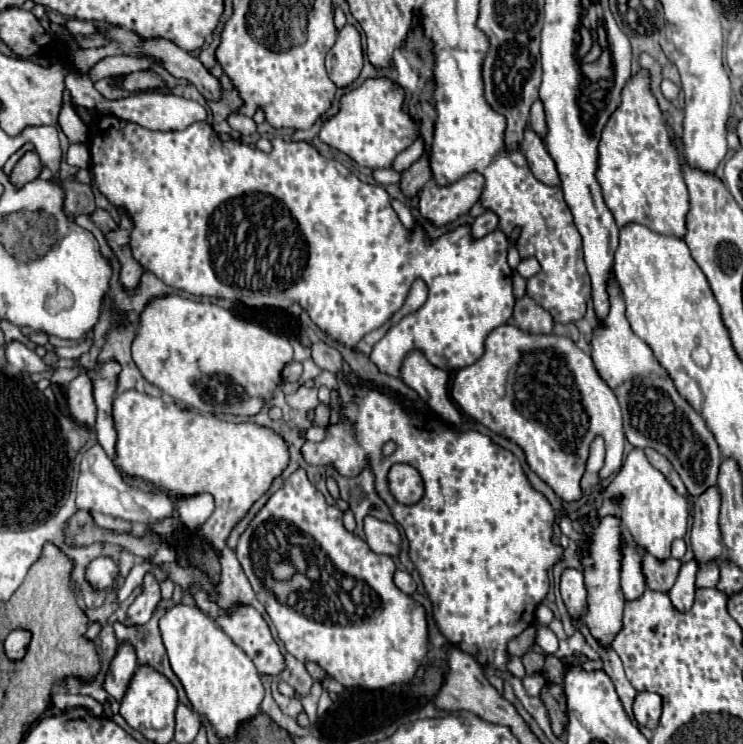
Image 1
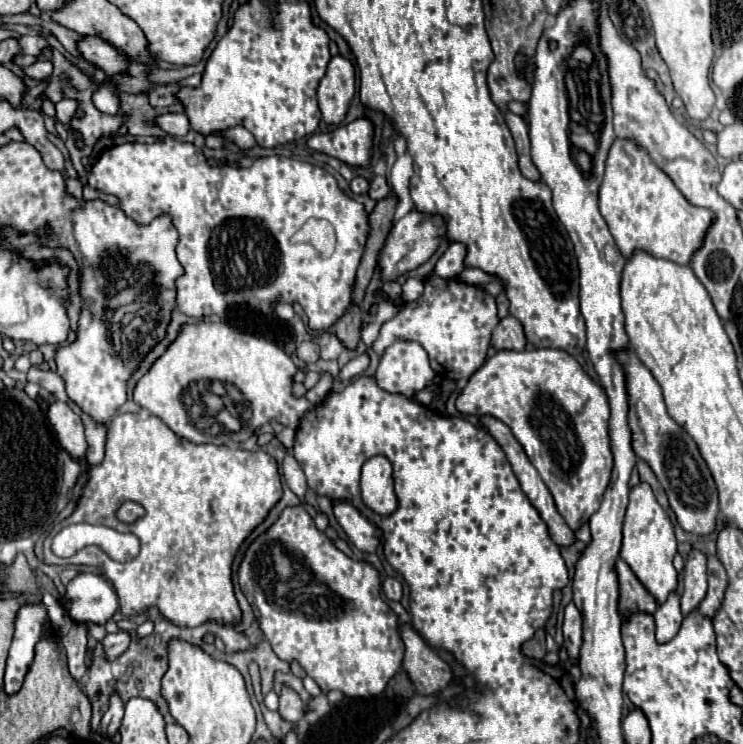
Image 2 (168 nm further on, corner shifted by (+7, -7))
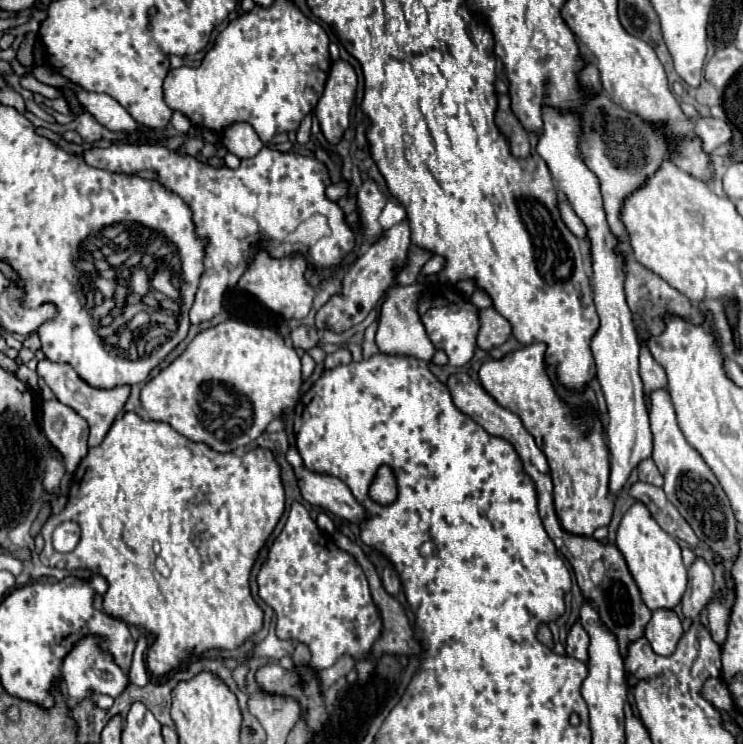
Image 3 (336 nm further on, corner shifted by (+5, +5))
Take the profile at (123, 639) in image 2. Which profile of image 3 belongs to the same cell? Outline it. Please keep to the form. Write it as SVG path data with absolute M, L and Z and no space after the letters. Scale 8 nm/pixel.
M87 636L65 658L65 662L63 662L63 682L65 682L65 696L69 700L81 702L81 700L89 698L93 692L97 692L97 694L109 694L109 696L117 698L127 688L129 678L111 660L111 656L107 656L107 652L103 652L99 648L99 638L97 636Z

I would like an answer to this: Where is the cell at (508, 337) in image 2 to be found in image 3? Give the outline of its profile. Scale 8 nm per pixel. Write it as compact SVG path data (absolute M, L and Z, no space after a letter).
M479 308L479 334L477 334L477 346L481 350L493 350L507 342L511 336L511 324L503 320L493 308Z

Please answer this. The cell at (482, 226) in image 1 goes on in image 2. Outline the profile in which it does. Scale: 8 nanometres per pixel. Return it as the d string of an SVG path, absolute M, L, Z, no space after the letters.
M453 242L449 244L447 252L439 258L433 272L441 278L453 278L465 270L465 256L467 256L467 246L463 242Z

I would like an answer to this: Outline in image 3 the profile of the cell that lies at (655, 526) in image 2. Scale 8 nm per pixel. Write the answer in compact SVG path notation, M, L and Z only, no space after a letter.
M633 504L623 516L617 530L617 548L621 550L627 568L639 586L641 598L651 612L659 608L673 610L681 602L687 588L687 568L681 560L681 548L673 536L661 530L645 504Z

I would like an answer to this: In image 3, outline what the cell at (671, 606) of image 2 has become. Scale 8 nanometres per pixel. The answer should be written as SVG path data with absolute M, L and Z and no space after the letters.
M653 612L645 628L645 638L659 656L671 656L683 636L683 626L675 612Z

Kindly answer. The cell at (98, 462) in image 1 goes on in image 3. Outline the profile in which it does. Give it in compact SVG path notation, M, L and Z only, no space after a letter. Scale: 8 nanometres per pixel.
M47 358L39 362L37 374L47 382L47 386L53 390L55 398L61 404L69 406L81 418L87 420L87 424L89 424L89 446L97 446L105 438L105 434L109 432L115 418L123 412L123 406L129 400L129 392L131 392L131 386L117 386L117 388L109 388L109 390L107 388L95 388L95 386L87 384L69 364L55 364Z

